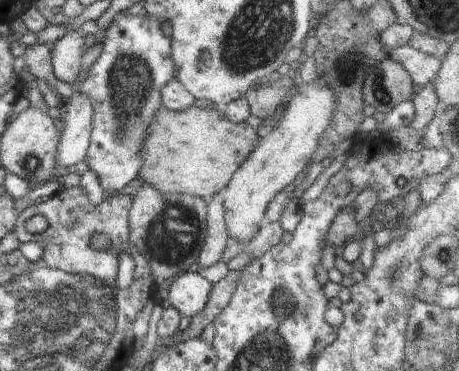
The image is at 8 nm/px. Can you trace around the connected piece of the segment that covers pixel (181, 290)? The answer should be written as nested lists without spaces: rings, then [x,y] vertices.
[[[192,270],[176,276],[165,297],[182,316],[194,317],[206,307],[212,288],[209,281]]]

